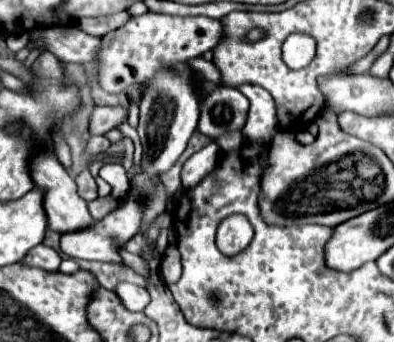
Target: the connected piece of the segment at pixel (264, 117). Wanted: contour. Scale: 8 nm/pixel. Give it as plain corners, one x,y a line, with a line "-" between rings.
240,86
240,92
250,98
248,122
242,130
244,142
272,142
278,130
276,106
272,96
266,90
260,90
260,86

